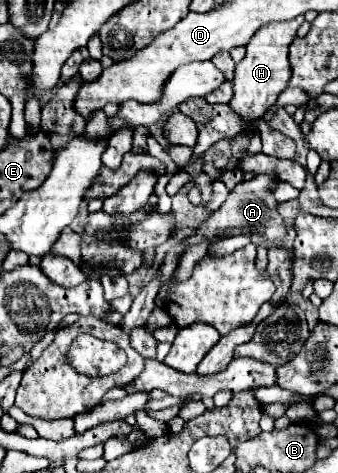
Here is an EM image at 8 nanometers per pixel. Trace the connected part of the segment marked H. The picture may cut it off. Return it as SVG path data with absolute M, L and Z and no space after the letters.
M303 17L291 19L291 21L279 21L271 23L267 27L261 27L253 39L247 43L247 53L245 59L241 59L235 65L235 79L233 79L233 99L229 101L231 109L237 111L243 117L243 129L245 131L255 131L255 127L249 123L253 119L261 119L263 113L277 101L277 95L287 87L289 83L289 61L287 61L287 51L291 41L297 37L297 29L303 23Z

